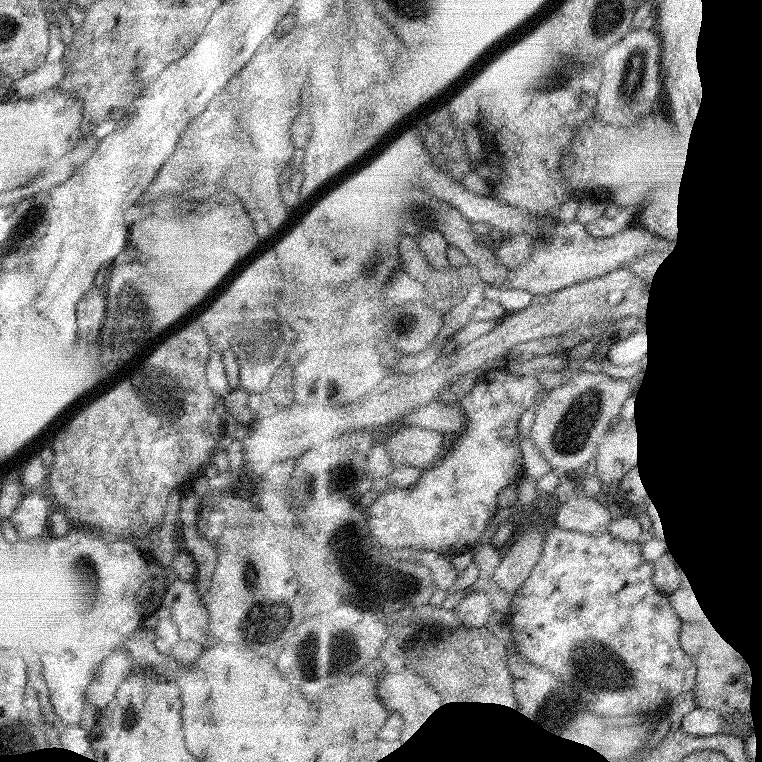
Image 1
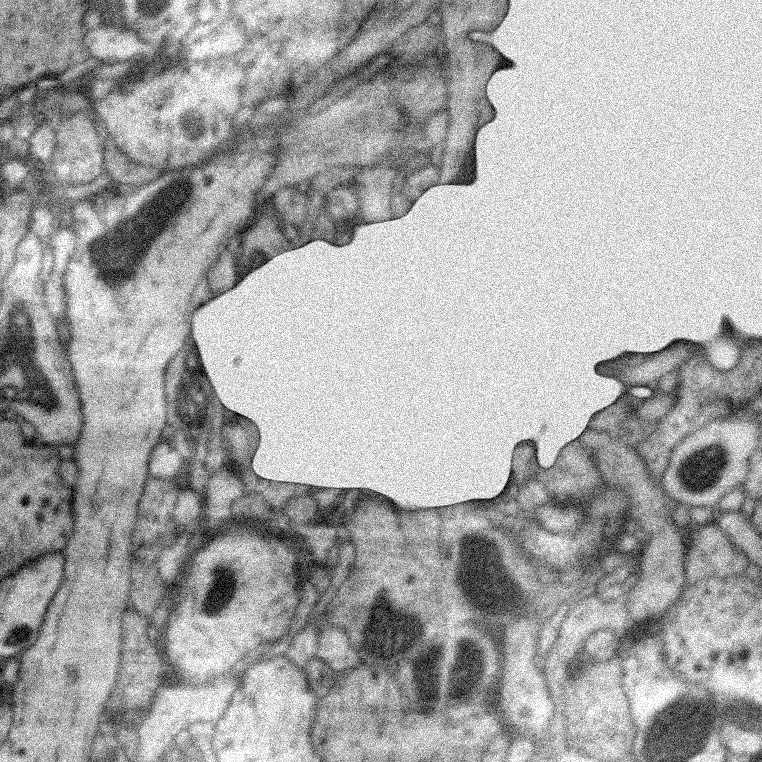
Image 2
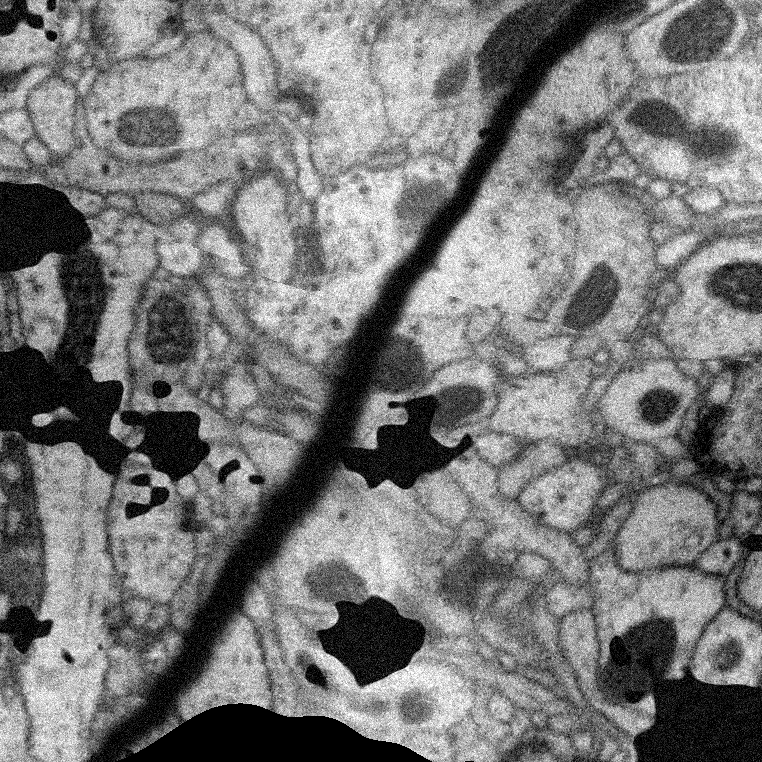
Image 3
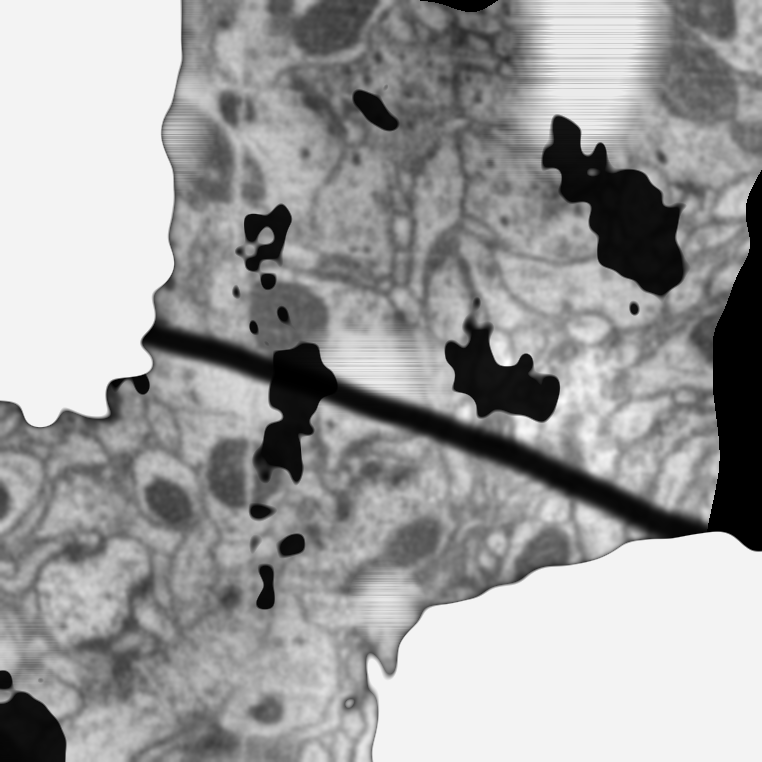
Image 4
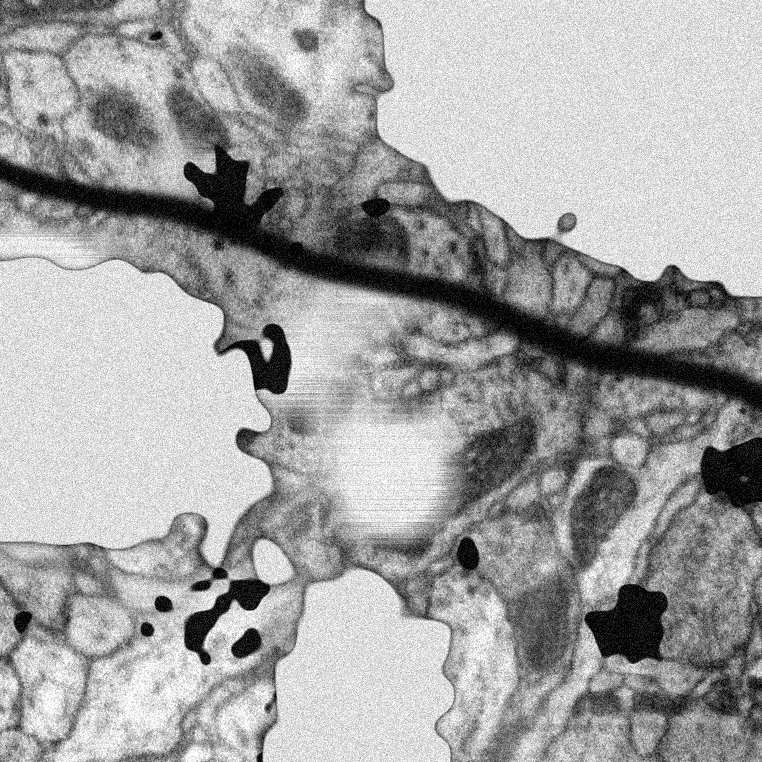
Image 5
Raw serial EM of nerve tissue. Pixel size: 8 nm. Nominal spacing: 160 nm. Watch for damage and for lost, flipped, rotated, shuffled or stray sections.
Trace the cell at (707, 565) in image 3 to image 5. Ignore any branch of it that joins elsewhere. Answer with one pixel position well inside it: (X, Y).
(9, 622)

